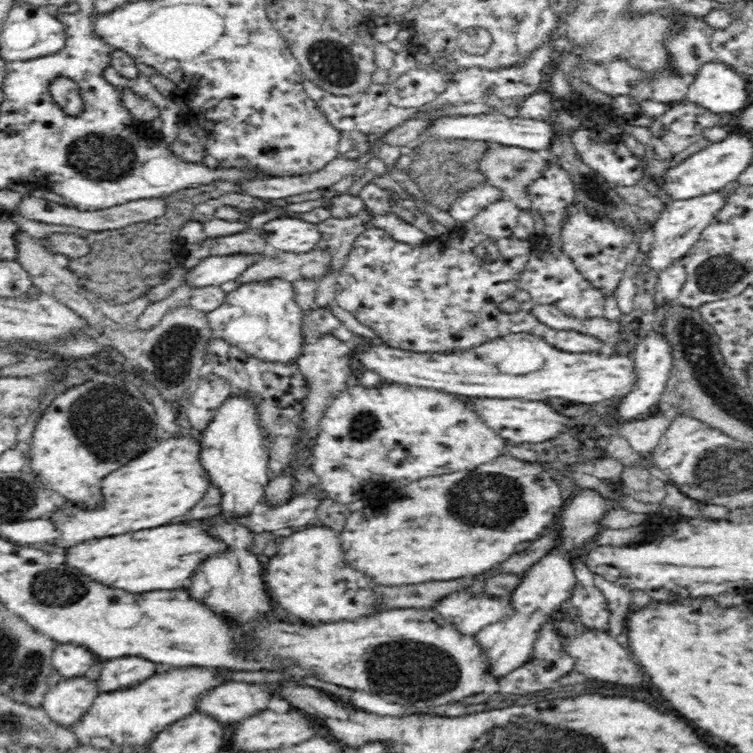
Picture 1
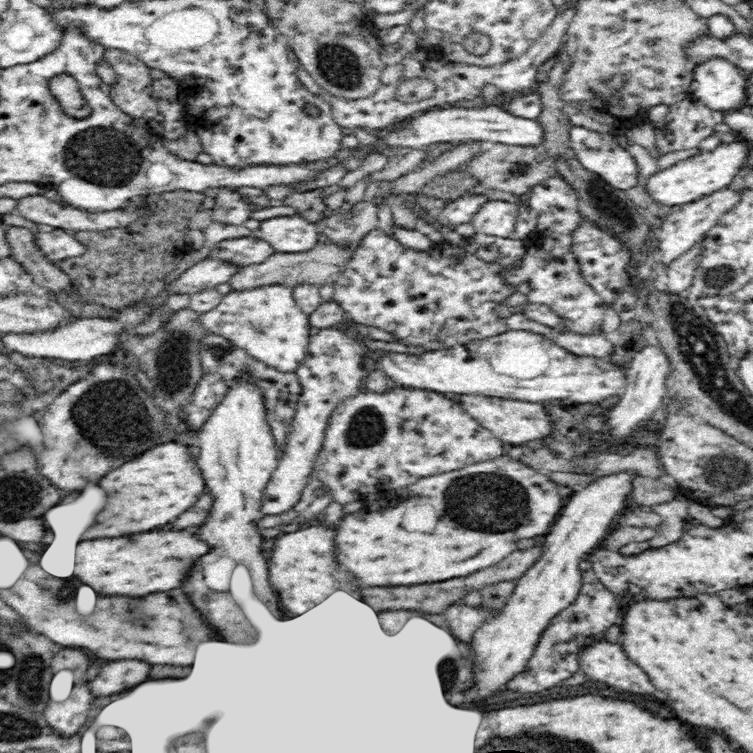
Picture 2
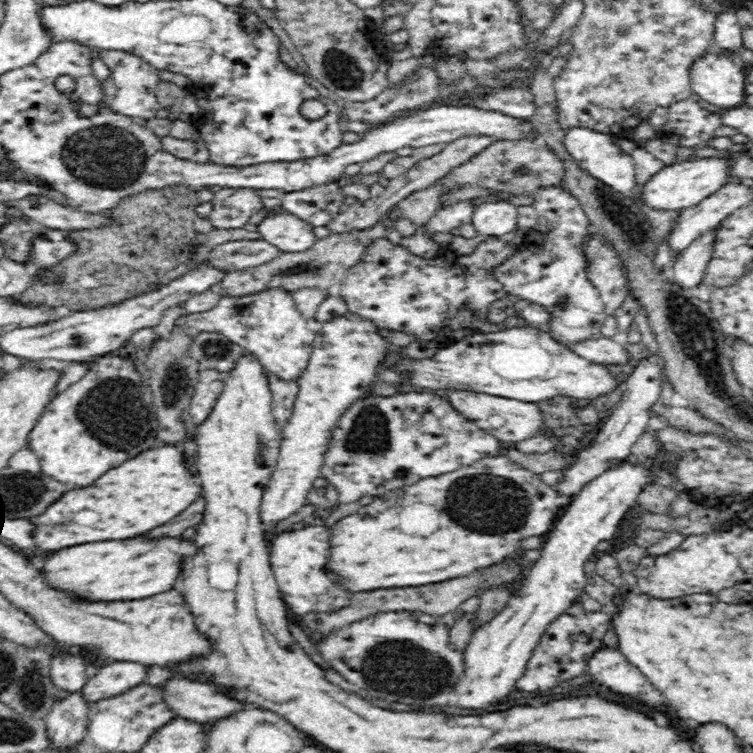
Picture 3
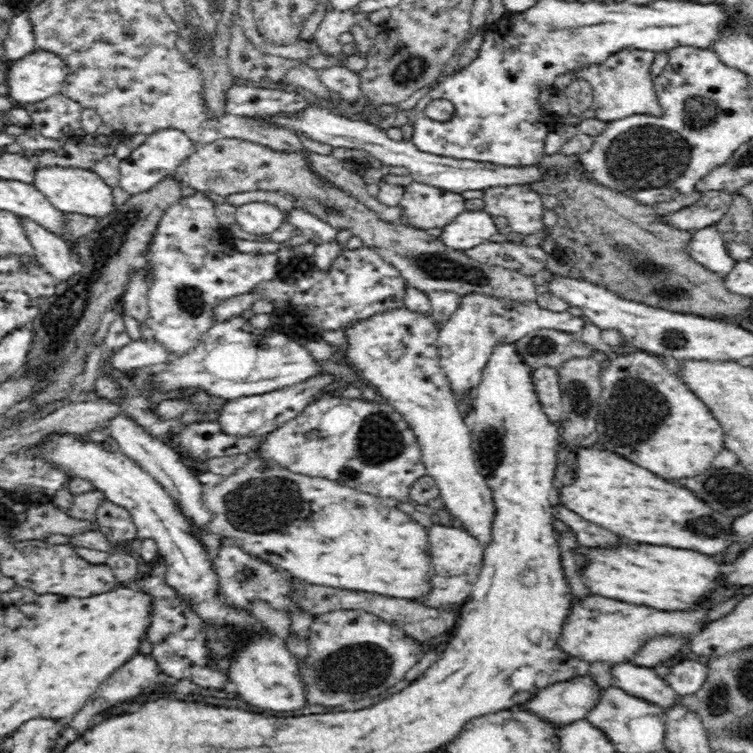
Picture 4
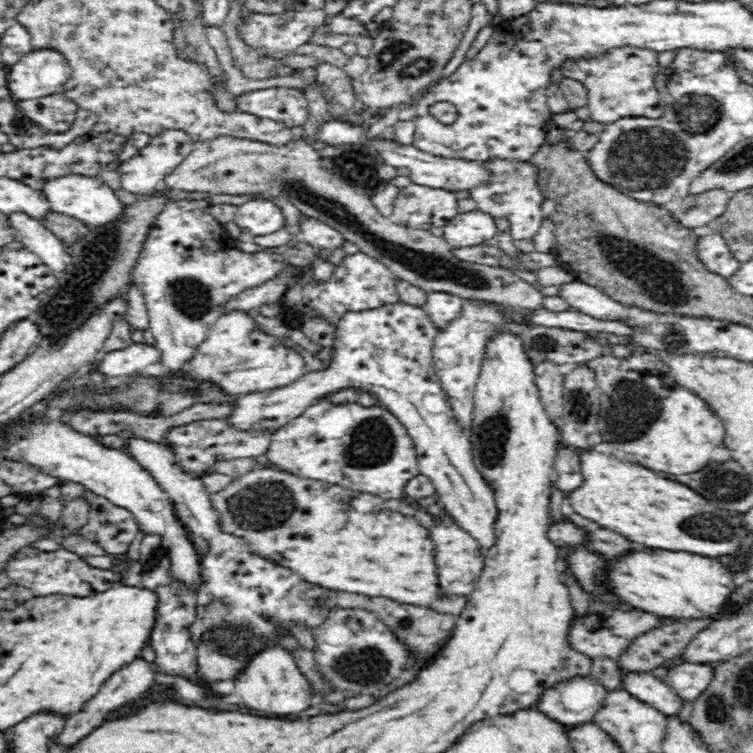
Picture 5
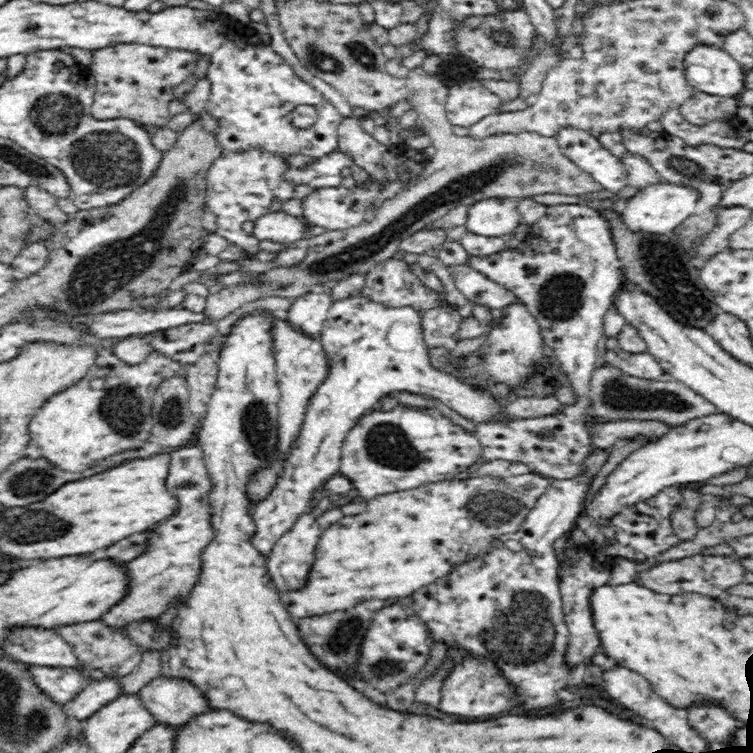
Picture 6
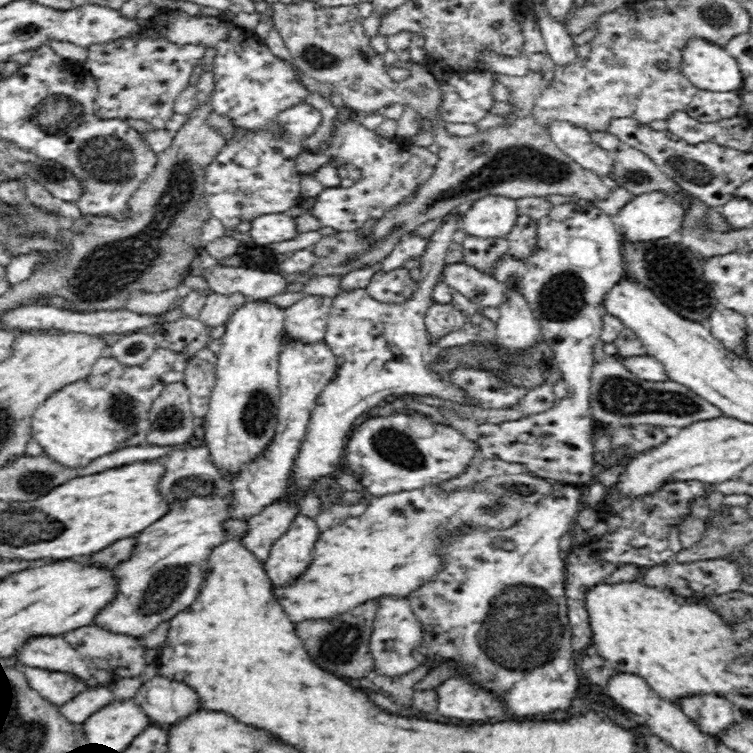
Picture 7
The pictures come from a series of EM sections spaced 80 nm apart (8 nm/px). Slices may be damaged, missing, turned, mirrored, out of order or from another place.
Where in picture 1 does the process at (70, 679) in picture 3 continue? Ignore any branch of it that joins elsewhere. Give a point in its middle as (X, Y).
(70, 660)

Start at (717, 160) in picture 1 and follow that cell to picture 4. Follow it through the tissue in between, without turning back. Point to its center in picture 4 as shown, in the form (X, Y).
(80, 191)

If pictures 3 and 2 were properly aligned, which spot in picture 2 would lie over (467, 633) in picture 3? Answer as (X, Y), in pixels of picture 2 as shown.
(467, 633)

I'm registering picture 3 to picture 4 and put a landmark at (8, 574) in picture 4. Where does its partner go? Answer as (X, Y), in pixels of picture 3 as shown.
(744, 574)

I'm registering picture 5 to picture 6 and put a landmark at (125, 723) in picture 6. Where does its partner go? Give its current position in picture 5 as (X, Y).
(627, 723)

